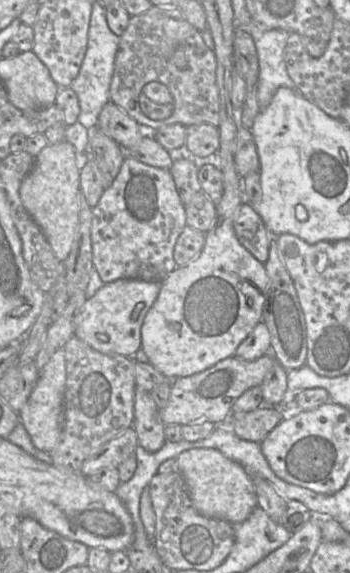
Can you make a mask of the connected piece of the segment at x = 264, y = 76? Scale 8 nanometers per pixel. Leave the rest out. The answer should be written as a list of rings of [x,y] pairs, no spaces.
[[[251,23],[246,30],[251,35],[258,54],[258,104],[262,110],[269,105],[277,89],[296,89],[287,73],[284,59],[284,50],[291,32],[264,28],[256,23]]]

